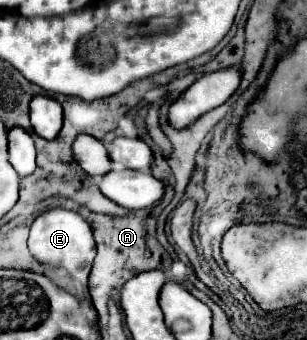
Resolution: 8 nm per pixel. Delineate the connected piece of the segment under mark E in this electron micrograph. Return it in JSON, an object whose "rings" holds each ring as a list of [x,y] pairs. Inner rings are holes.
{"rings":[[[51,208],[39,214],[31,224],[29,250],[39,262],[55,266],[55,268],[65,268],[69,276],[75,278],[83,286],[83,292],[87,296],[85,286],[87,286],[87,276],[95,258],[95,240],[93,240],[91,226],[77,212],[65,210],[65,208]]]}

